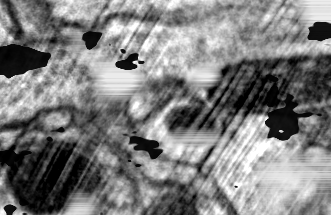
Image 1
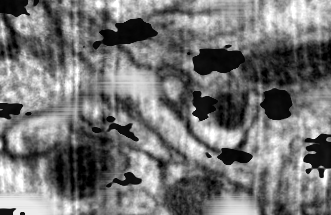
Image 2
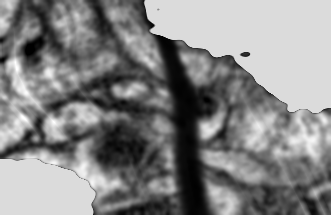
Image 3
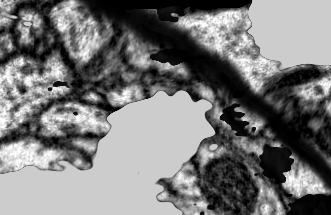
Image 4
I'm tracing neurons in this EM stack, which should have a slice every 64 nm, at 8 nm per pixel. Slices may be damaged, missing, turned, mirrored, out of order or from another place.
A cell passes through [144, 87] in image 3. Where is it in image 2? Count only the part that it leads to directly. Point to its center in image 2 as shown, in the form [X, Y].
[94, 108]

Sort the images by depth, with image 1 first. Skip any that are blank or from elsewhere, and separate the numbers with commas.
1, 2, 3, 4

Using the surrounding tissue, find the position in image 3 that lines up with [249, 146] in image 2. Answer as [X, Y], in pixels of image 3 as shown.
[228, 135]

